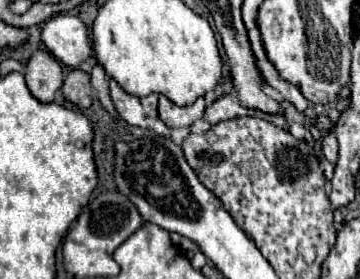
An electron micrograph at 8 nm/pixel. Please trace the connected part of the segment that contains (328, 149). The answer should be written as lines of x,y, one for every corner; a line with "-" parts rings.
329,132
325,138
323,138
323,156
329,160
329,162
337,162
337,138
333,136
333,132

